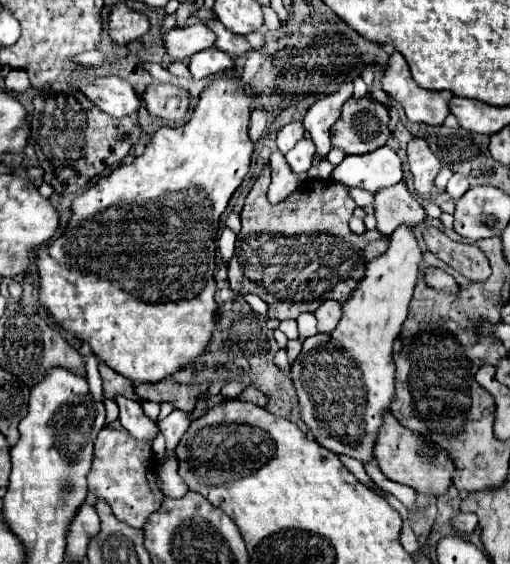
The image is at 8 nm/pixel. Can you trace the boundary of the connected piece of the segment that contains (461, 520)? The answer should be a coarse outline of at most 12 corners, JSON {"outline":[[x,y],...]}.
{"outline":[[463,514],[451,518],[457,532],[471,534],[477,528],[475,514]]}

